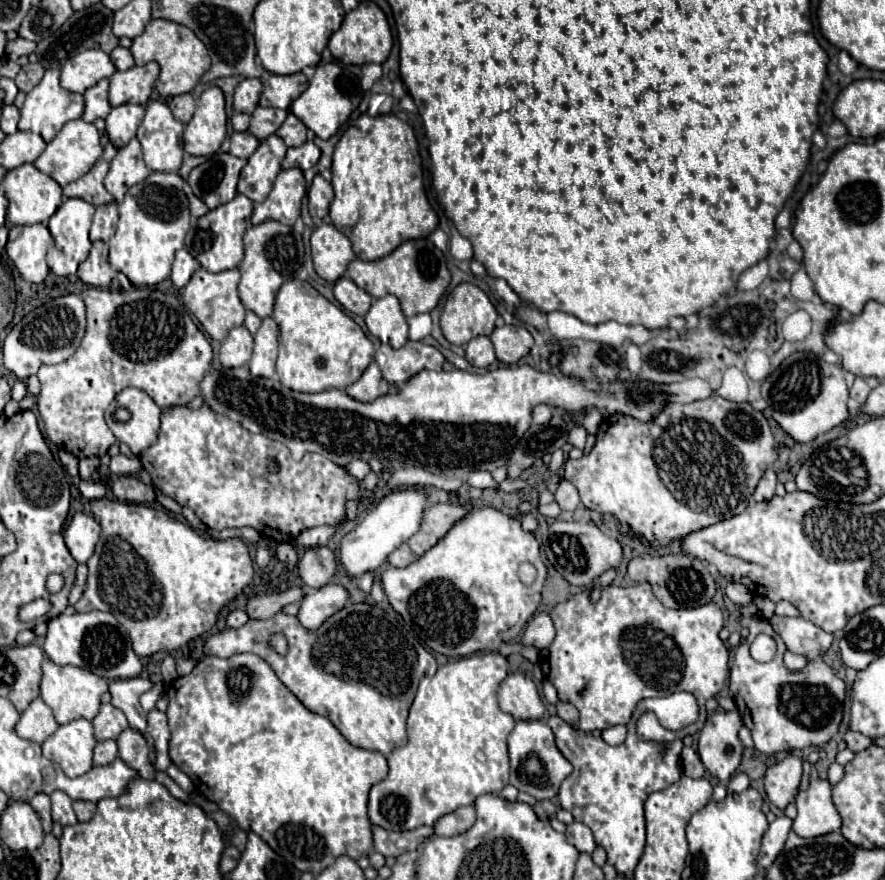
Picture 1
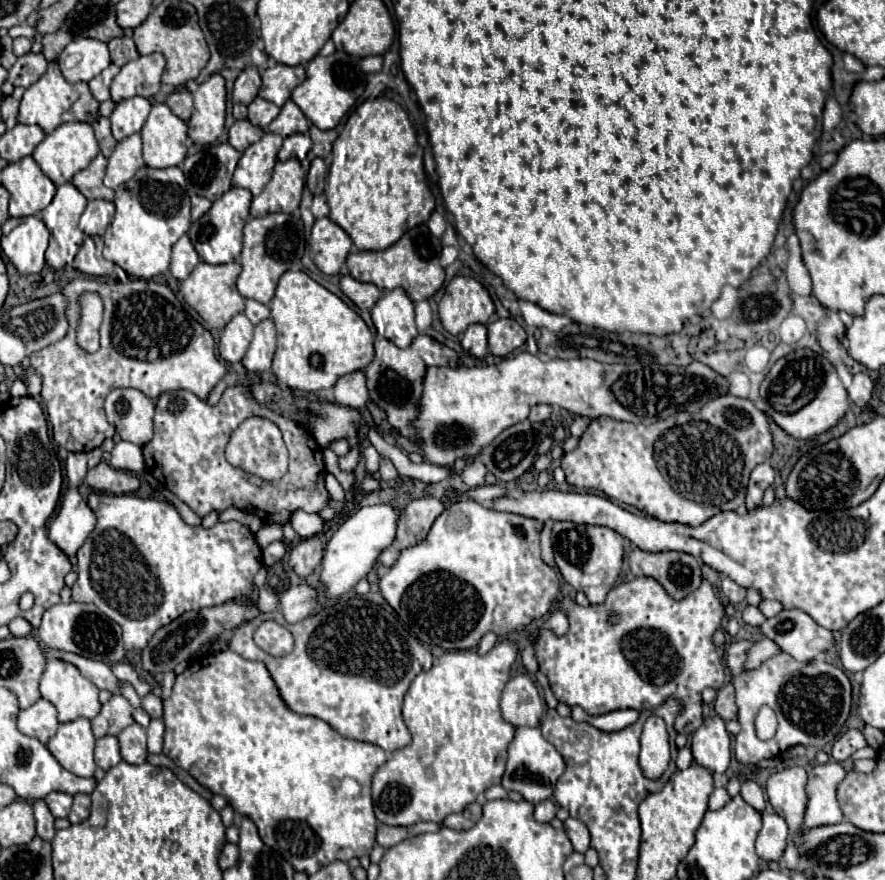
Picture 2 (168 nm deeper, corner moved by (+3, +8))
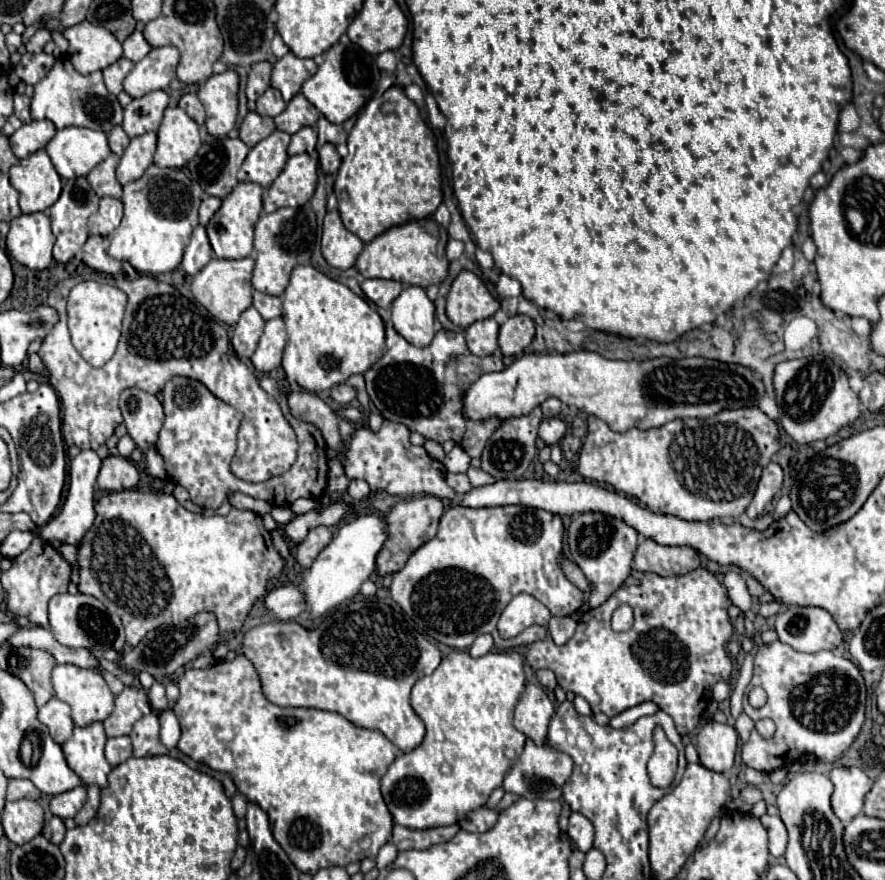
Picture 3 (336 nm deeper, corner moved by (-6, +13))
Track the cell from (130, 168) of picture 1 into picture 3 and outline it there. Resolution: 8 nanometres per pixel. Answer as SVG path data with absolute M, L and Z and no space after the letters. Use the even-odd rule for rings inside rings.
M145 133L145 135L133 137L117 167L117 181L121 185L125 185L133 179L139 179L145 173L145 169L153 163L155 149L157 149L155 133Z

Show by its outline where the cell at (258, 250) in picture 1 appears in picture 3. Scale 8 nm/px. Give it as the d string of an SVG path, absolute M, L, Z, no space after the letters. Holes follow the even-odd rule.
M309 205L291 209L283 207L275 213L263 213L255 225L255 271L253 271L253 287L267 295L283 295L289 285L289 275L293 267L307 265L311 261L311 251L315 247L315 213Z

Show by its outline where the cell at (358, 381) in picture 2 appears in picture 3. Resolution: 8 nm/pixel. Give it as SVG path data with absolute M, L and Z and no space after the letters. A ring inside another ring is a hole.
M341 383L341 385L335 385L333 389L331 389L331 399L333 401L337 401L337 403L349 403L349 401L353 401L357 395L355 395L355 389L353 387L349 387L347 383Z

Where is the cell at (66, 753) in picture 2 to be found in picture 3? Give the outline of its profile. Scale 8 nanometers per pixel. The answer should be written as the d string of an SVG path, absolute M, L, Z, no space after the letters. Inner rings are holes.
M93 723L89 727L75 727L73 737L63 743L65 761L85 787L107 787L107 775L111 771L111 765L103 755L105 741L107 737L103 731L103 723Z

